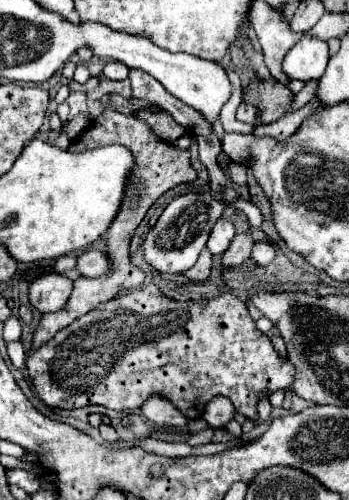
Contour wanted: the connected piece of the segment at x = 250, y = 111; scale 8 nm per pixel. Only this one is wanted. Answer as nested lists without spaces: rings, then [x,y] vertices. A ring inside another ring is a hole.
[[[244,102],[236,110],[236,120],[240,120],[240,122],[254,122],[254,116],[256,116],[256,108],[248,106]]]

